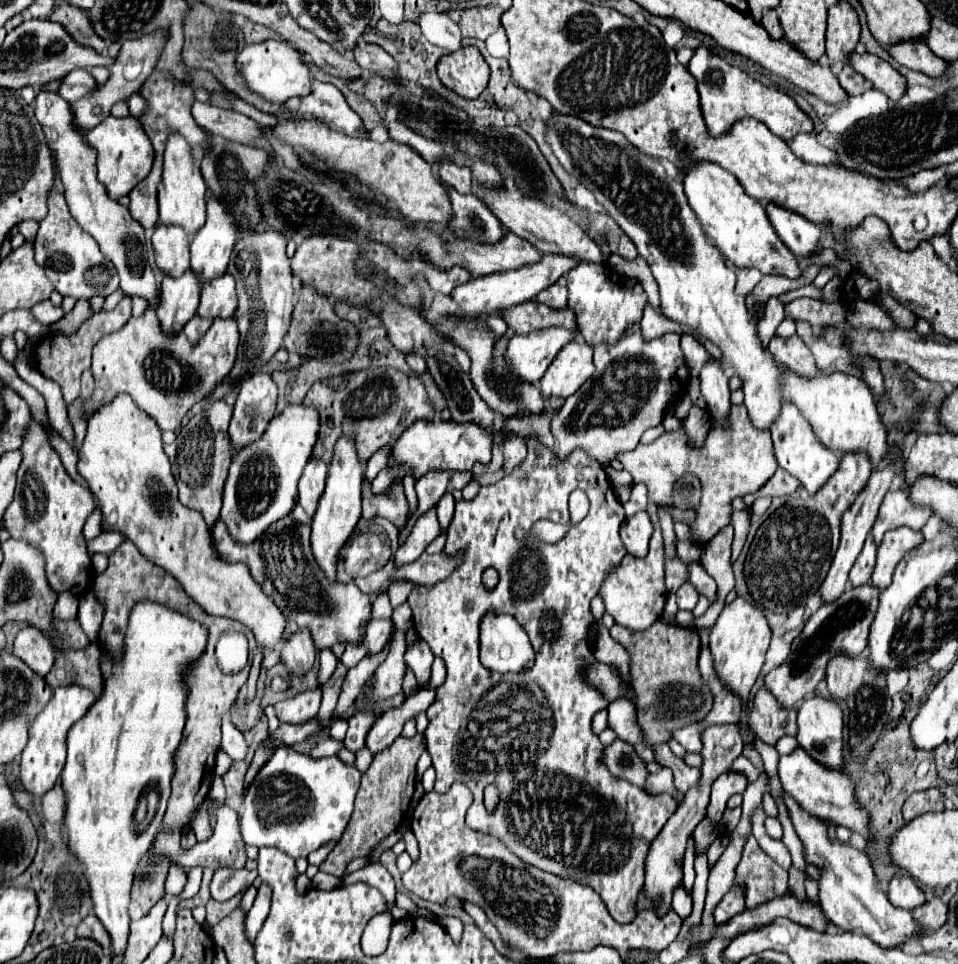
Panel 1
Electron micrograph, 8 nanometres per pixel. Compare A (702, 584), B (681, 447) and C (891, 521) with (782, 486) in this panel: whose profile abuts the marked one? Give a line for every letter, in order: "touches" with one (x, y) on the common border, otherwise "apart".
A: apart
B: touches (762, 486)
C: apart

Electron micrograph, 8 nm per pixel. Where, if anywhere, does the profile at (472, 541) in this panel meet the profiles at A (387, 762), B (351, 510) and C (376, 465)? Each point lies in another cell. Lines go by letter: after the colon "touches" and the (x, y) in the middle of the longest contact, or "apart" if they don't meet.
A: touches (425, 742)
B: apart
C: apart

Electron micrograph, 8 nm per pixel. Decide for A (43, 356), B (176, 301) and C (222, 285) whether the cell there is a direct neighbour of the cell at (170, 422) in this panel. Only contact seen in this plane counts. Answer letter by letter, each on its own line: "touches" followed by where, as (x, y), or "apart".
A: touches (106, 335)
B: touches (162, 326)
C: touches (223, 318)

